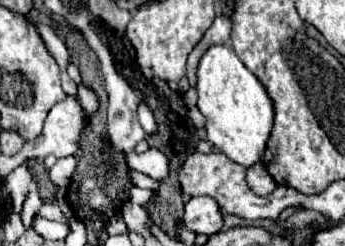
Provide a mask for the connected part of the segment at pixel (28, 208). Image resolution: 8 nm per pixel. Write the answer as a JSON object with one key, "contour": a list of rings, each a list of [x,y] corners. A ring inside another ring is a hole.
{"contour":[[[32,181],[29,194],[24,201],[22,212],[20,212],[22,223],[26,229],[31,227],[34,212],[37,212],[43,204],[42,199],[39,197],[38,188],[35,187],[37,187],[37,184]]]}

